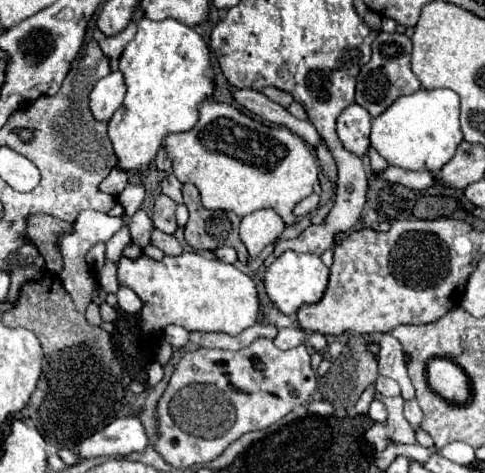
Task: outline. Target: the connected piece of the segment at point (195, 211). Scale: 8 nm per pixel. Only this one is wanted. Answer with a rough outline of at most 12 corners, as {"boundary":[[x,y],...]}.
{"boundary":[[183,185],[189,221],[185,241],[197,251],[229,245],[249,261],[241,217],[201,205],[199,189]]}

